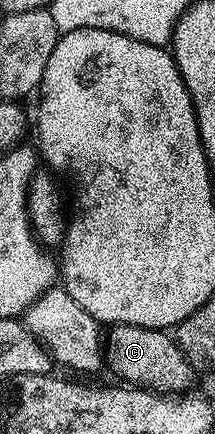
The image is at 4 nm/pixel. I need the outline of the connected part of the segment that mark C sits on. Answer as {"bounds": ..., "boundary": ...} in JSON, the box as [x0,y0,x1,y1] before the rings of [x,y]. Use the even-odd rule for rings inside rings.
{"bounds":[104,324,196,394],"boundary":[[[115,324],[113,327],[109,329],[105,333],[104,336],[104,364],[107,369],[111,368],[112,371],[115,372],[116,375],[119,376],[119,381],[125,382],[130,386],[137,386],[140,388],[148,388],[159,394],[181,394],[187,389],[191,387],[190,384],[194,380],[194,376],[196,376],[195,369],[191,368],[190,363],[186,361],[186,356],[182,353],[181,350],[178,349],[178,341],[175,339],[173,335],[169,331],[163,330],[161,328],[141,328],[140,326],[136,326],[135,324]]]}

